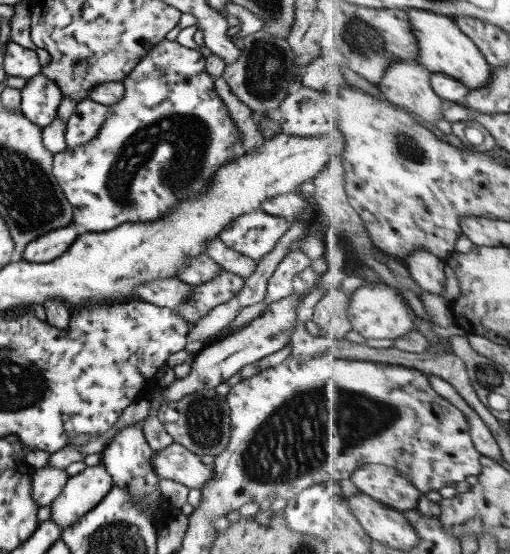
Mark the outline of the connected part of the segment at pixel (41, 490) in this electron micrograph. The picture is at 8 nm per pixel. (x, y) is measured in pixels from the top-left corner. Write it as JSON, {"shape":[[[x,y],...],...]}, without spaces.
{"shape":[[[45,465],[37,469],[31,477],[30,497],[38,507],[49,505],[61,492],[67,477],[63,468]]]}

